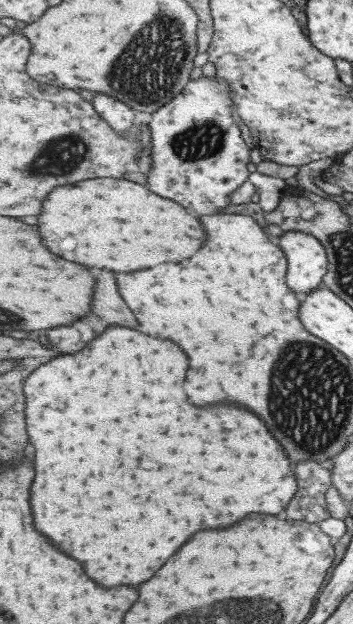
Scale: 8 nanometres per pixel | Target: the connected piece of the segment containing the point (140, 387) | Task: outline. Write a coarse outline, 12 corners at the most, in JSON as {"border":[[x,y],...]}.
{"border":[[108,327],[25,381],[36,527],[102,587],[299,481]]}

